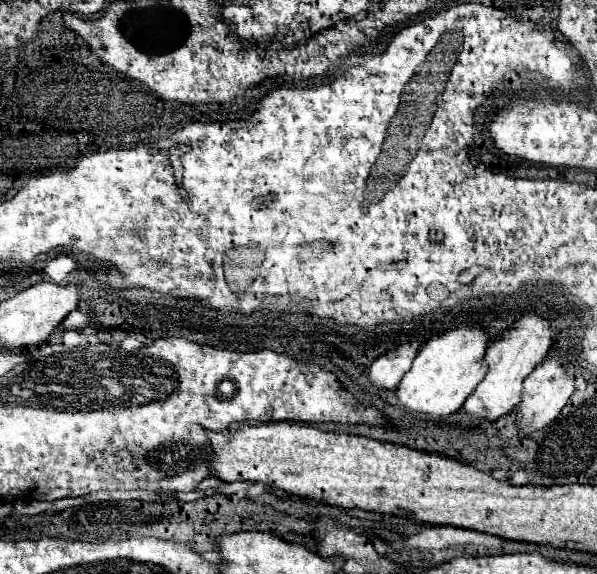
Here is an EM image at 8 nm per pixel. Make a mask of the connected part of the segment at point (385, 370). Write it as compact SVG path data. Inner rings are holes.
M413 342L413 344L403 344L395 350L387 352L385 356L379 356L369 368L371 384L377 388L395 390L397 384L401 382L401 378L411 368L411 362L413 362L417 350L419 350L419 346L417 346L417 342Z

